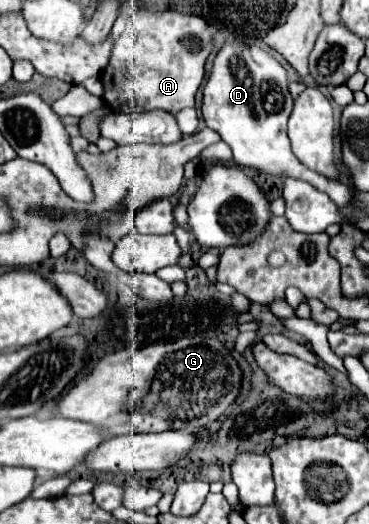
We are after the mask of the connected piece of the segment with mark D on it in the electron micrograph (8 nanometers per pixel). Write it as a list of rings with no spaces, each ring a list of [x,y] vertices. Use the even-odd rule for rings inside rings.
[[[225,43],[217,53],[213,71],[203,89],[203,119],[209,129],[231,147],[237,165],[253,167],[273,177],[295,177],[311,183],[315,189],[327,193],[337,207],[347,207],[352,201],[353,189],[345,183],[331,183],[323,175],[307,169],[289,147],[287,119],[293,107],[287,89],[285,69],[263,49],[247,47],[243,43]]]

